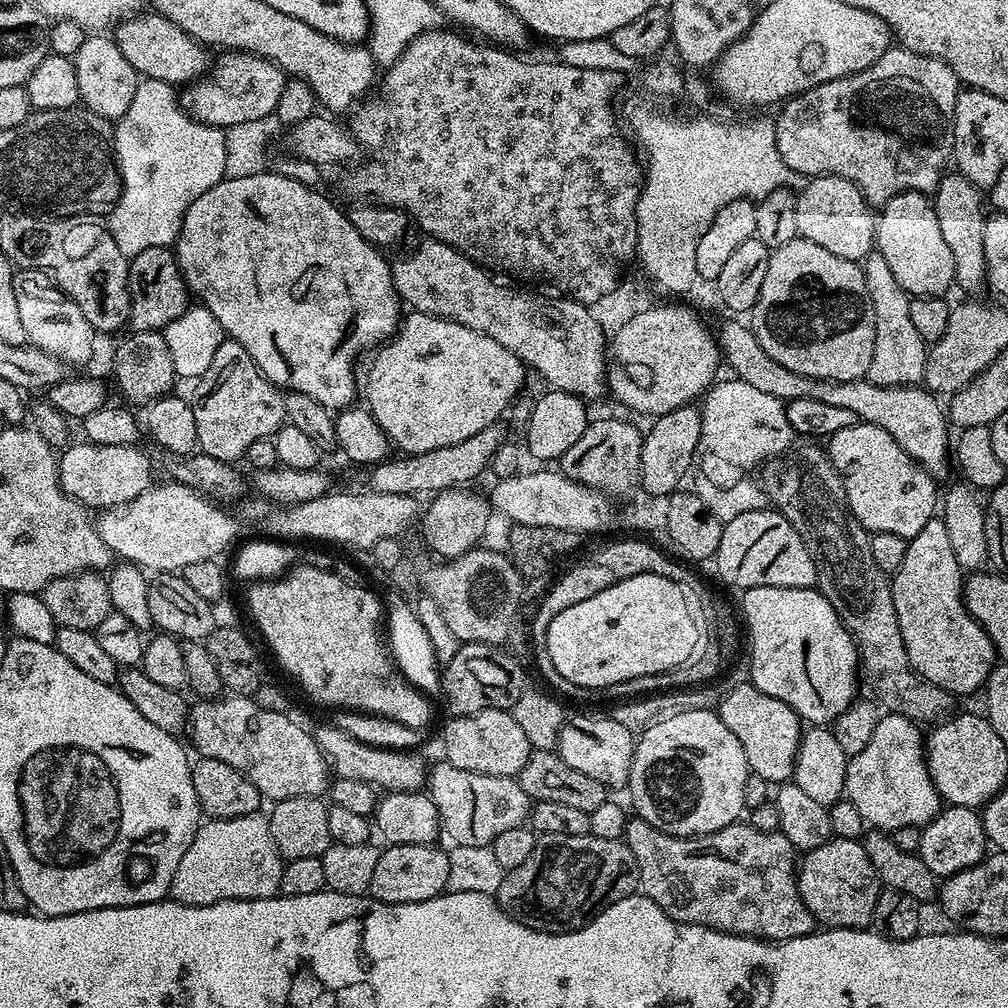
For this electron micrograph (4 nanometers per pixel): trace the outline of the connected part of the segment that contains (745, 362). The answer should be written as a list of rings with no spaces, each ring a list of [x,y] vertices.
[[[728,319],[732,320],[721,322],[720,332],[718,328],[718,347],[723,363],[732,367],[731,375],[735,379],[750,382],[750,386],[755,386],[756,389],[763,390],[766,394],[774,394],[774,398],[785,402],[794,398],[814,398],[818,402],[827,402],[829,406],[842,406],[842,410],[854,410],[863,423],[882,426],[882,430],[886,430],[886,434],[890,434],[890,438],[894,438],[894,442],[898,442],[898,446],[902,446],[902,450],[906,450],[906,454],[910,454],[910,458],[914,458],[916,464],[922,465],[933,480],[943,481],[943,476],[948,472],[948,464],[950,468],[950,436],[948,440],[950,421],[946,415],[945,405],[939,404],[936,401],[939,399],[927,388],[923,386],[878,386],[866,378],[850,382],[834,382],[833,380],[815,380],[806,378],[802,374],[794,374],[794,370],[786,370],[786,366],[774,362],[774,358],[770,358],[770,354],[766,354],[766,350],[762,350],[751,327],[745,321],[744,324],[740,321],[743,319]]]

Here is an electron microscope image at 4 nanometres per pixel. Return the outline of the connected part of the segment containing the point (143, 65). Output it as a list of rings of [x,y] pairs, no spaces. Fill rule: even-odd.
[[[137,14],[115,25],[114,39],[118,50],[126,54],[126,62],[130,62],[130,66],[134,66],[141,77],[158,78],[173,86],[197,79],[207,69],[209,49],[165,16],[144,15]]]

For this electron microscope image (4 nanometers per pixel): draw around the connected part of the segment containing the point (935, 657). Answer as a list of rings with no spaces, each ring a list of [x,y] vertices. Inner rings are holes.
[[[933,518],[908,541],[906,558],[902,558],[902,566],[898,566],[890,580],[894,610],[898,614],[902,642],[906,646],[912,669],[922,678],[934,682],[934,686],[942,686],[957,698],[968,696],[971,692],[979,693],[998,664],[996,651],[986,630],[982,630],[980,623],[969,614],[964,604],[965,579],[965,573],[958,566],[958,558],[954,558],[954,550],[950,547],[950,534],[946,534],[943,519]]]

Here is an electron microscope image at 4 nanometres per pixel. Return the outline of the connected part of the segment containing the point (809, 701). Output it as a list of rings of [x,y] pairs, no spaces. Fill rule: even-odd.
[[[762,586],[761,588],[749,588],[743,593],[744,596],[744,620],[748,623],[748,640],[752,643],[752,656],[750,655],[750,683],[758,690],[762,690],[762,694],[770,694],[770,698],[778,698],[778,702],[786,702],[786,706],[793,708],[795,712],[800,715],[801,721],[807,722],[812,726],[828,726],[836,721],[837,718],[852,707],[854,701],[857,699],[856,693],[856,676],[858,680],[858,669],[860,668],[860,654],[856,650],[856,644],[852,640],[852,636],[846,630],[846,626],[838,618],[838,614],[834,610],[834,606],[830,606],[828,599],[824,597],[815,587],[810,588],[775,588],[774,586]]]

